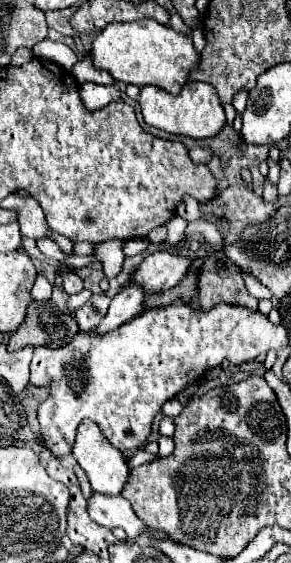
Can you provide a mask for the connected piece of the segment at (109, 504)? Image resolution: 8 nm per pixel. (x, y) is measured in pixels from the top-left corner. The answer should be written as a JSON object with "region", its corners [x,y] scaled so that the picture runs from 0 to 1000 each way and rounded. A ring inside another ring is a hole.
{"region":[[[320,872],[313,883],[299,886],[299,904],[306,904],[306,918],[368,936],[368,940],[395,940],[395,936],[423,936],[443,950],[443,957],[471,957],[485,950],[485,943],[512,943],[526,954],[540,957],[581,957],[567,947],[553,943],[526,943],[512,940],[450,904],[450,893],[416,883],[416,879],[354,879]]]}

